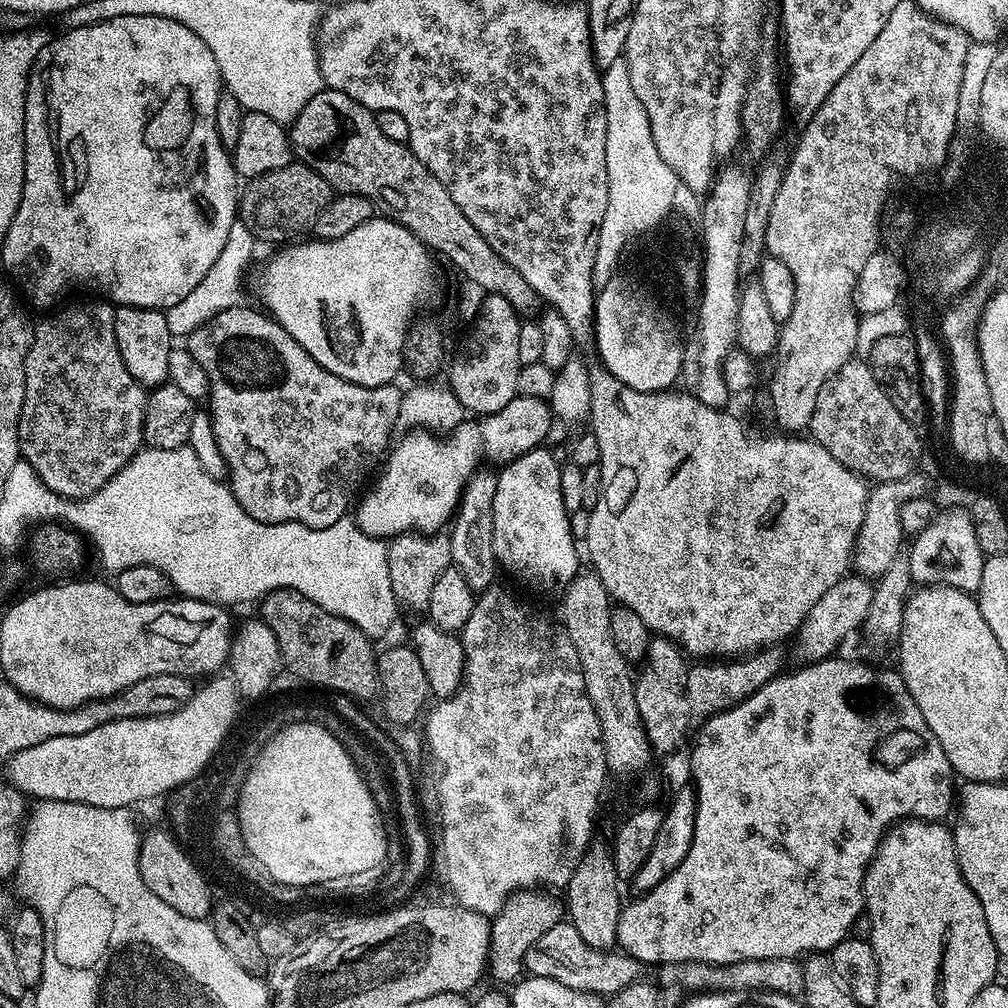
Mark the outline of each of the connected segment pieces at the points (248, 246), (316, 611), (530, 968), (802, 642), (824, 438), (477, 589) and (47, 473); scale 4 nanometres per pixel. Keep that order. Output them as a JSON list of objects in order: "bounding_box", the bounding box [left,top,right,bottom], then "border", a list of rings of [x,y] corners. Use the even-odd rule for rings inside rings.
[{"bounding_box":[165,218,258,338],"border":[[[239,218],[230,226],[229,237],[222,246],[222,251],[218,254],[217,261],[207,270],[205,277],[181,302],[176,302],[174,306],[165,309],[165,318],[167,329],[170,330],[174,338],[186,338],[198,326],[204,325],[214,315],[221,313],[222,310],[235,307],[241,300],[240,298],[240,280],[247,268],[255,248],[258,247],[258,241],[245,223]]]},{"bounding_box":[258,589,379,702],"border":[[[274,589],[259,601],[258,608],[259,619],[270,626],[274,638],[278,638],[281,661],[294,675],[320,688],[329,688],[329,693],[343,694],[360,702],[379,693],[378,652],[372,649],[373,641],[358,626],[330,614],[294,589]]]},{"bounding_box":[523,922,642,998],"border":[[[570,922],[550,926],[550,930],[542,934],[542,938],[538,938],[538,942],[524,955],[523,967],[533,976],[554,978],[554,982],[562,982],[579,992],[594,992],[604,998],[611,998],[615,992],[620,992],[642,976],[642,965],[636,957],[620,950],[590,946]]]},{"bounding_box":[794,574,873,662],"border":[[[845,574],[834,586],[814,602],[814,606],[804,615],[799,627],[794,633],[796,640],[796,656],[800,662],[815,662],[829,659],[832,652],[855,628],[859,629],[864,623],[872,601],[873,581],[859,574]]]},{"bounding_box":[808,360,922,482],"border":[[[851,360],[833,372],[818,390],[808,427],[811,439],[844,466],[878,482],[902,480],[911,475],[922,450],[917,428],[891,402],[872,368],[862,360]]]},{"bounding_box":[450,470,498,594],"border":[[[477,470],[464,486],[464,493],[460,496],[460,503],[451,521],[450,550],[452,551],[452,564],[466,578],[473,592],[479,594],[485,588],[493,587],[492,580],[498,573],[496,555],[494,554],[494,534],[492,523],[494,522],[494,494],[498,490],[498,475],[495,471],[484,472]]]},{"bounding_box":[20,302,148,498],"border":[[[100,302],[104,304],[72,304],[69,308],[64,308],[61,312],[56,312],[53,316],[48,316],[44,321],[35,325],[32,333],[32,345],[26,354],[26,362],[24,363],[24,401],[22,402],[22,414],[20,415],[20,454],[23,460],[30,466],[34,466],[36,473],[42,478],[42,482],[52,492],[57,492],[59,496],[65,498],[83,498],[86,496],[93,496],[98,490],[102,490],[102,486],[106,486],[106,482],[110,482],[112,476],[116,476],[125,468],[137,452],[141,451],[144,444],[144,411],[146,410],[146,402],[148,401],[148,392],[143,384],[139,384],[134,378],[134,374],[130,374],[130,370],[126,370],[126,362],[122,362],[122,354],[118,354],[118,338],[114,330],[114,318],[116,317],[116,308],[111,303]]]}]

